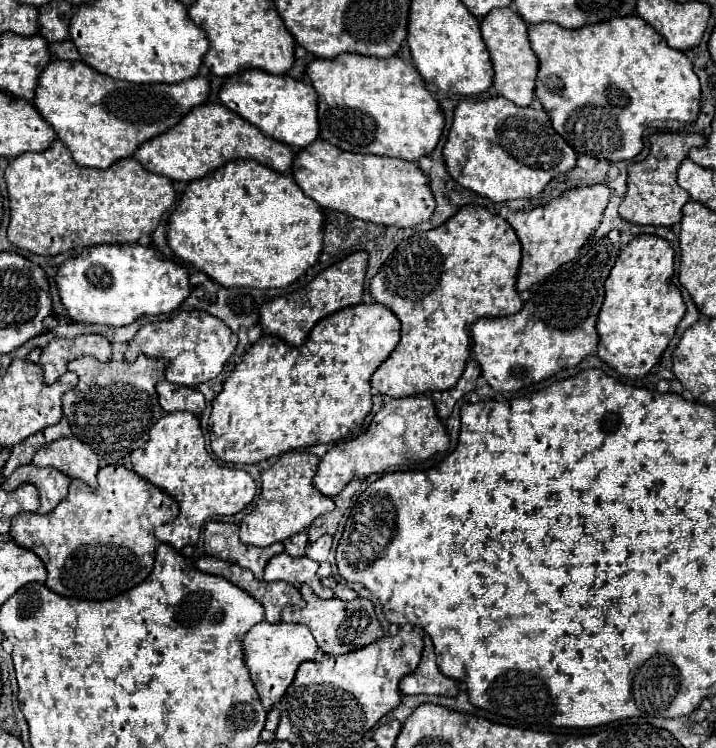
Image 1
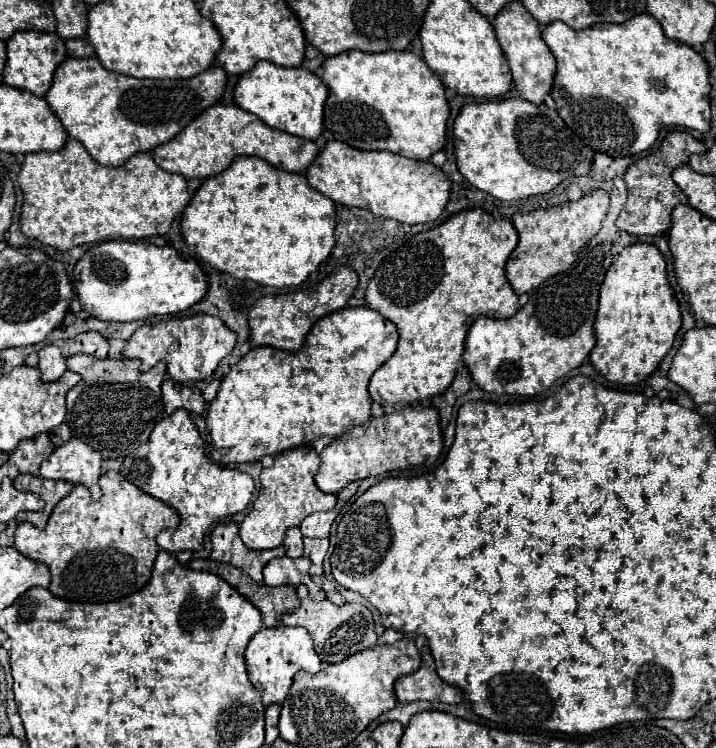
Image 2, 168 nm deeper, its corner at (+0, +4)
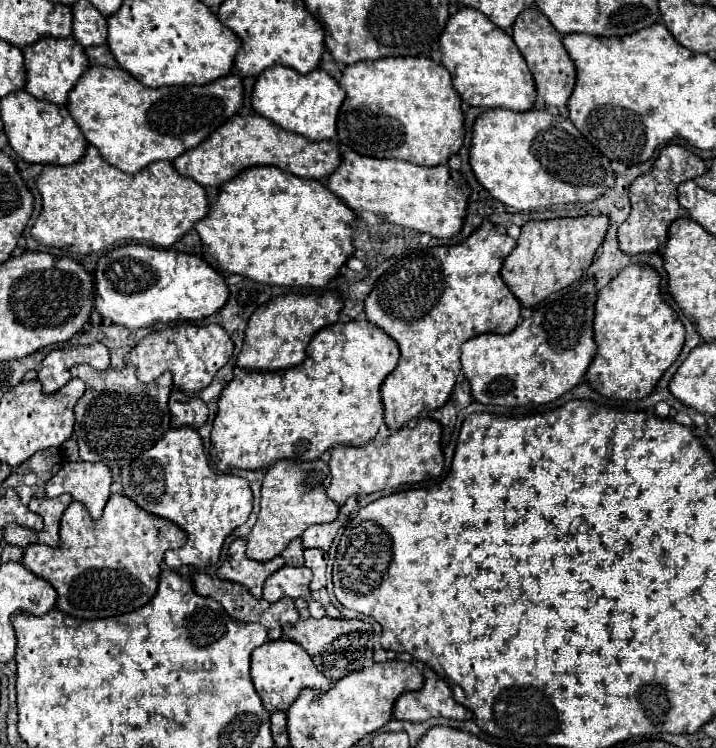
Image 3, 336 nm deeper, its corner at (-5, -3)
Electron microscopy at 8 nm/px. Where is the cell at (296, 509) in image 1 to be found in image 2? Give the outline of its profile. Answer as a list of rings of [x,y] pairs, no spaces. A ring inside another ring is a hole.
[[[306,445],[300,449],[290,449],[276,455],[274,465],[268,469],[262,469],[260,495],[254,501],[252,511],[240,523],[240,539],[244,541],[246,547],[256,551],[274,549],[282,545],[284,533],[288,527],[300,525],[304,517],[318,511],[330,511],[336,505],[336,495],[320,491],[314,483],[314,475],[318,467],[320,467],[318,453],[314,451],[312,445]]]

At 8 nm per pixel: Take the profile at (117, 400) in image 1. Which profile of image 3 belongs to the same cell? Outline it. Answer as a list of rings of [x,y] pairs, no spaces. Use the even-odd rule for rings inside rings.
[[[89,364],[71,368],[75,378],[85,382],[85,394],[75,406],[75,430],[73,438],[79,444],[79,454],[85,462],[103,462],[109,468],[129,466],[141,452],[155,446],[169,426],[167,400],[173,388],[171,372],[161,374],[151,384],[141,384],[135,376],[135,368],[125,366],[121,370],[107,368],[103,372]]]

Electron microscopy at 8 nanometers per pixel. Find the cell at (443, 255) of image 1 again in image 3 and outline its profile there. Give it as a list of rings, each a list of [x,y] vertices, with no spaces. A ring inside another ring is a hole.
[[[483,222],[481,228],[475,230],[465,242],[457,246],[437,246],[413,252],[377,278],[375,288],[365,300],[365,314],[367,320],[391,336],[401,350],[397,368],[387,376],[381,388],[385,424],[389,430],[399,430],[411,418],[417,418],[423,412],[423,406],[427,410],[437,410],[449,400],[461,372],[461,344],[479,334],[507,334],[515,330],[521,320],[521,304],[499,274],[501,264],[511,254],[515,244],[517,242],[511,236],[499,232],[491,222]]]

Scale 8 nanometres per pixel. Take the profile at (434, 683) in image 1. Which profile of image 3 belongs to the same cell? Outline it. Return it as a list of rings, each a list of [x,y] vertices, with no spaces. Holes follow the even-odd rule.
[[[425,668],[425,688],[419,692],[407,692],[395,702],[393,714],[397,720],[423,722],[427,718],[453,718],[467,720],[467,708],[453,700],[449,684],[437,676],[431,668]]]

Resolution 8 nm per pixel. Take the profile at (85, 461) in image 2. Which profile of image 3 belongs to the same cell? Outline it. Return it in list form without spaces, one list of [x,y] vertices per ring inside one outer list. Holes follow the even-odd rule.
[[[69,462],[45,486],[47,498],[69,494],[81,502],[93,520],[99,520],[111,496],[111,472],[105,464]]]

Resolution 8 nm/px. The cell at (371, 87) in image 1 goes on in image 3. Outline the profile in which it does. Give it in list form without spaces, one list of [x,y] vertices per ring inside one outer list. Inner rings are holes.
[[[423,56],[385,57],[347,66],[339,82],[347,98],[337,118],[337,138],[357,154],[401,158],[417,166],[439,166],[459,152],[465,116],[459,92],[443,64]]]

